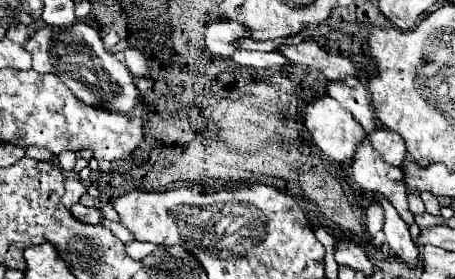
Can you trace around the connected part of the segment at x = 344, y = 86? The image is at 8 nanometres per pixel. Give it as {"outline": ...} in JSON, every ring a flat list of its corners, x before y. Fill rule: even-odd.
{"outline":[[346,76,344,80,330,80,326,84,326,92,340,102,340,106,348,108,352,116,362,124,366,134,374,130,374,112,372,104,368,102,368,92,362,82,354,76]]}

